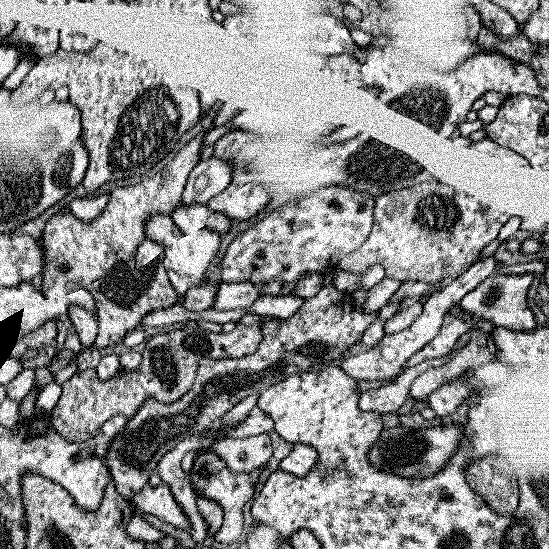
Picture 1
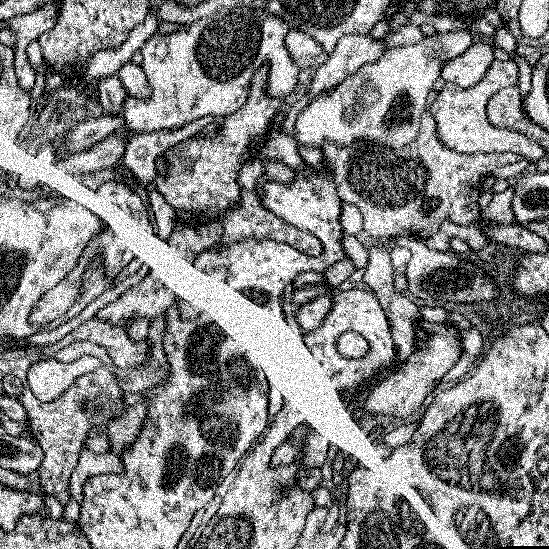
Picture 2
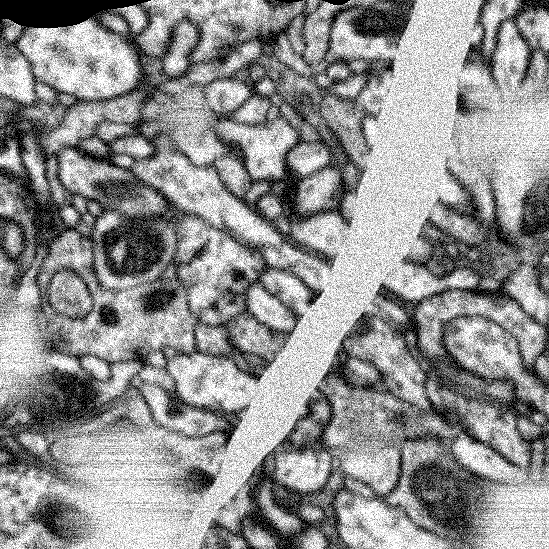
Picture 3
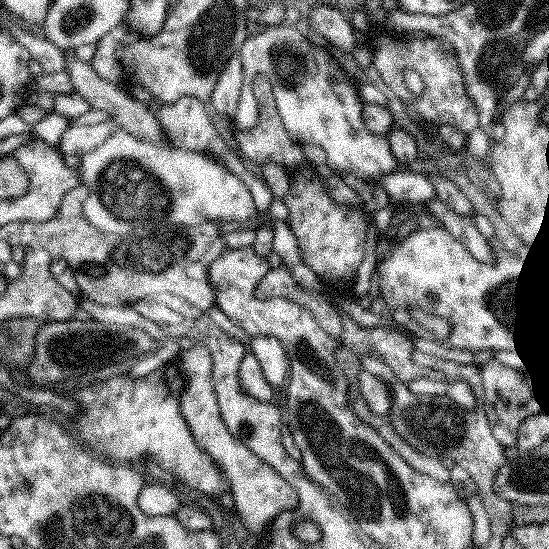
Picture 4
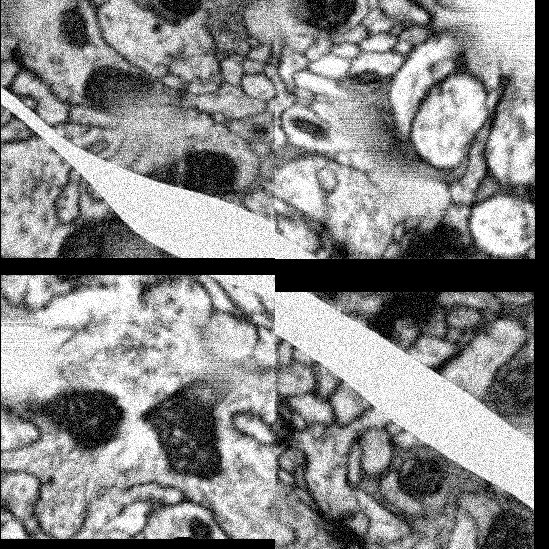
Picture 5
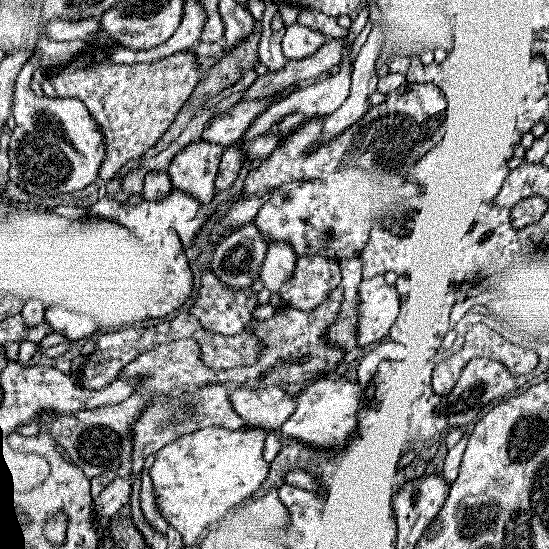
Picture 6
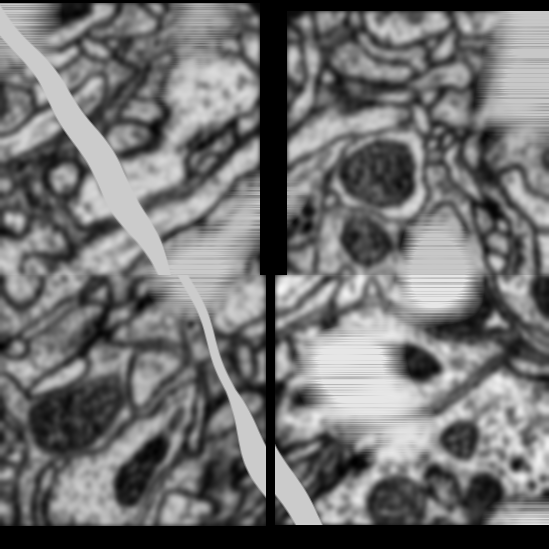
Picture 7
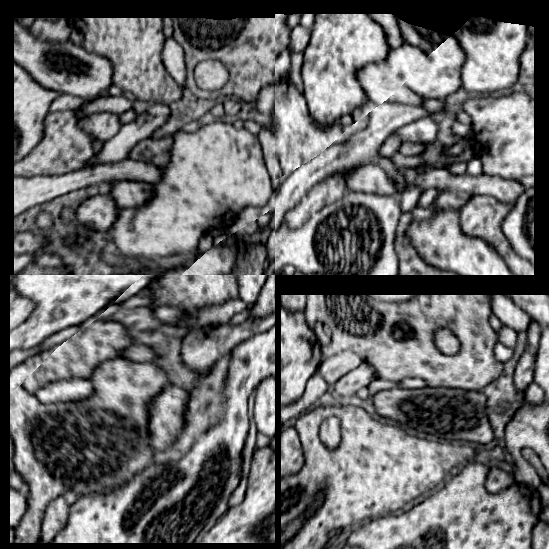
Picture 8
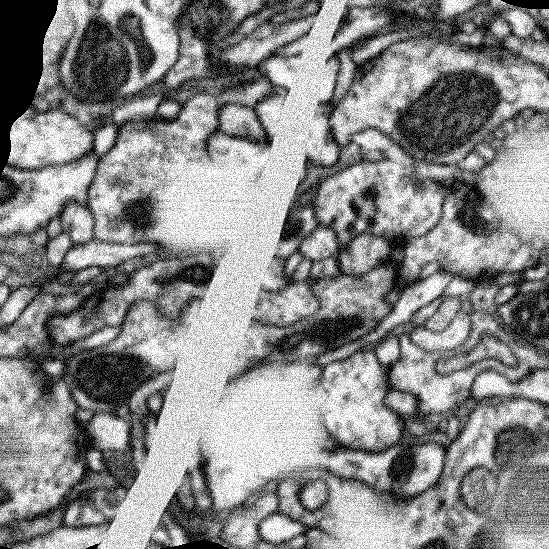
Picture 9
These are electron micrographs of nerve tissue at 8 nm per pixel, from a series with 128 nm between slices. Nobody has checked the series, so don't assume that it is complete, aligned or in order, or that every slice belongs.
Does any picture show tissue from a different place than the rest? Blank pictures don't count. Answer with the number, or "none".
5

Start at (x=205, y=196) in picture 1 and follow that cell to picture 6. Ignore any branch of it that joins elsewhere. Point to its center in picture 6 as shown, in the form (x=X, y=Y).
(x=323, y=99)

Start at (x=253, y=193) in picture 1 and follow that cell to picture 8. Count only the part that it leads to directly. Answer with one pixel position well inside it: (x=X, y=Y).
(x=129, y=195)

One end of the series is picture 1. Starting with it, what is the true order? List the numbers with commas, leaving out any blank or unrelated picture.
1, 9, 6, 3, 7, 8, 4, 2

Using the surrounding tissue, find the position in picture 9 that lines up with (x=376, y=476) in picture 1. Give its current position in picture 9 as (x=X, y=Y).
(x=394, y=481)

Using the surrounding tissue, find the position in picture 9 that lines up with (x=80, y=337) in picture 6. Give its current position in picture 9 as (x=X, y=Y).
(x=99, y=266)

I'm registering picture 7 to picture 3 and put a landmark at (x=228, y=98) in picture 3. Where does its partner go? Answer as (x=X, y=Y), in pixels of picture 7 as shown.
(x=291, y=48)

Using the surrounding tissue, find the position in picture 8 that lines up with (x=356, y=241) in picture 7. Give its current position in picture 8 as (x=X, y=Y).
(x=338, y=312)

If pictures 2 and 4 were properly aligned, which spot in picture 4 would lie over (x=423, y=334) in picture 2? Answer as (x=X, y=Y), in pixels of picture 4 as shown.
(x=166, y=396)

